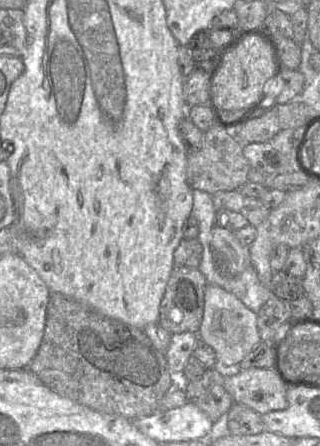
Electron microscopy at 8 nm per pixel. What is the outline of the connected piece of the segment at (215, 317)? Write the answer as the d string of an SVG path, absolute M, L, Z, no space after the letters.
M212 284L205 288L203 316L197 335L214 350L216 357L214 369L219 372L238 368L244 357L261 342L256 313L248 309L235 295Z

